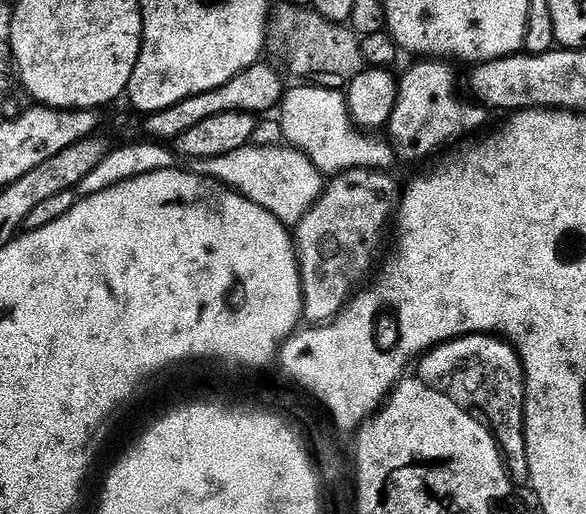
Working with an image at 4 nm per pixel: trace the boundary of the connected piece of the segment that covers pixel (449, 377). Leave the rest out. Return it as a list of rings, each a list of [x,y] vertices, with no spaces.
[[[463,335],[460,339],[453,339],[451,343],[441,343],[439,347],[433,347],[419,360],[418,366],[418,378],[421,383],[442,395],[448,395],[461,409],[475,415],[487,427],[500,450],[504,469],[513,484],[527,484],[530,461],[526,457],[524,436],[524,367],[516,350],[494,335]]]

